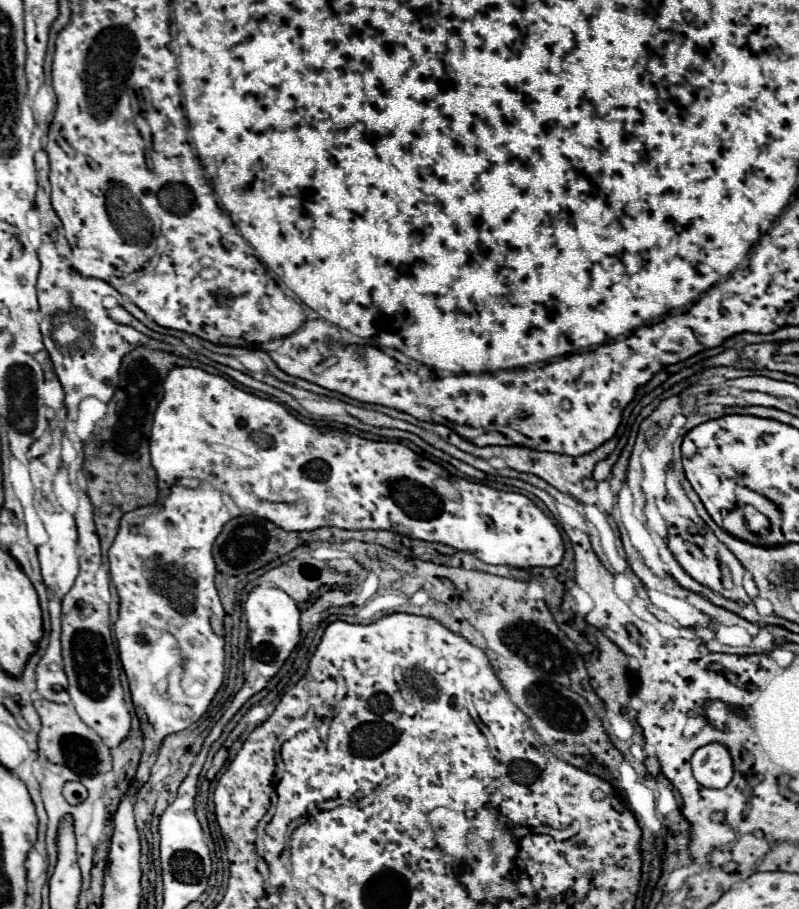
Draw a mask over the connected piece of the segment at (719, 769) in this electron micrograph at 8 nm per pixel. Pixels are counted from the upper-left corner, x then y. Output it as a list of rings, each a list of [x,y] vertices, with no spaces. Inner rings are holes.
[[[708,743],[696,749],[692,757],[692,771],[700,785],[710,789],[724,789],[734,775],[730,751],[722,743]]]

